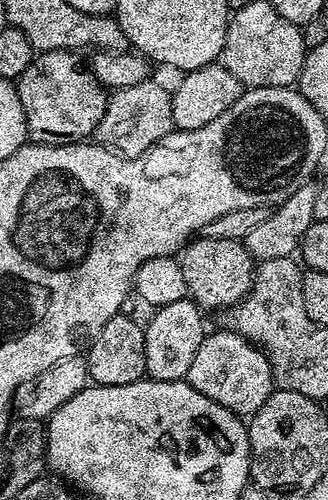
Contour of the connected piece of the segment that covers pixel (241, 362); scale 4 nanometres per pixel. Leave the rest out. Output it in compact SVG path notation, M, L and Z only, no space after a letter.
M211 331L205 335L200 348L198 348L194 359L192 359L185 381L208 399L212 399L234 412L241 412L240 410L242 410L248 416L255 413L258 407L261 407L273 392L272 366L269 364L267 354L258 346L237 334L236 331L225 331L214 333Z

